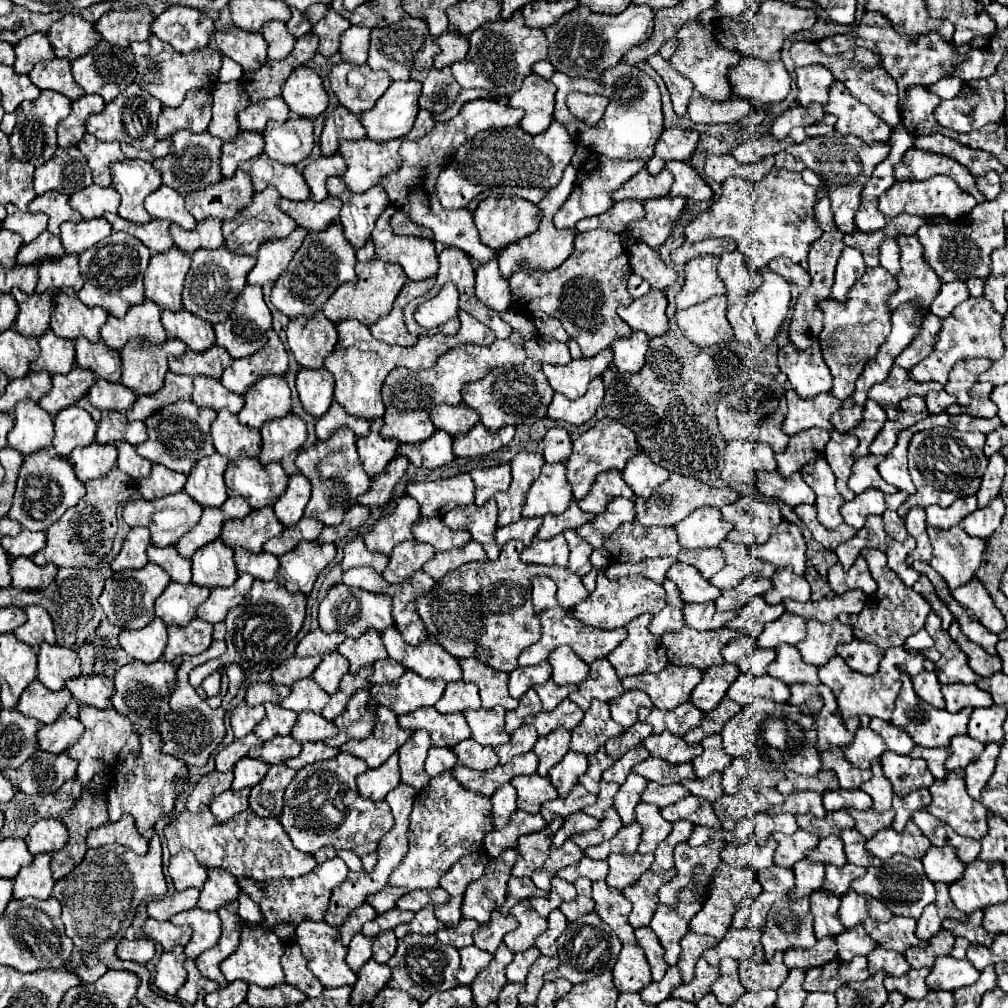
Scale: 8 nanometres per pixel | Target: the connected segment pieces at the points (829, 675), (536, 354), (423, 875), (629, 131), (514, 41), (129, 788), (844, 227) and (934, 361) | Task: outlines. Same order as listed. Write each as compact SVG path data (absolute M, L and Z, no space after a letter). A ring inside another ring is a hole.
M888 648L882 662L880 662L880 670L876 674L860 674L852 668L848 668L848 664L844 664L844 660L840 660L840 656L834 656L828 664L818 668L818 678L822 684L826 684L838 702L838 712L844 720L844 726L854 732L858 728L858 716L860 714L868 714L868 716L876 716L882 720L890 720L896 696L900 692L900 672L908 672L908 676L914 676L916 672L924 670L924 656L916 650L906 652L904 648Z
M532 338L526 342L528 358L518 366L500 366L492 368L484 378L476 382L468 382L462 388L462 400L480 414L480 422L490 430L498 432L502 426L512 424L534 424L546 416L548 404L552 400L554 390L550 388L546 376L542 374L544 364L566 365L572 360L569 348L562 342L544 342L542 338ZM550 348L550 352L548 352Z
M454 770L438 774L414 800L408 828L408 852L390 874L388 884L404 886L408 890L436 888L452 864L456 864L464 854L482 848L484 836L492 828L494 826L488 824L488 798L462 788L454 778Z
M620 62L610 72L604 72L600 80L584 80L584 78L570 78L560 72L554 72L550 82L558 88L556 92L556 110L554 120L564 124L568 134L574 138L574 142L586 146L588 150L612 156L612 158L644 158L648 160L654 152L654 144L660 138L660 132L664 130L664 116L662 116L662 104L660 104L660 92L656 82L636 66L628 66ZM568 92L588 92L588 94L602 94L610 98L610 104L604 112L604 118L596 128L588 128L584 122L570 116L566 108L566 96Z
M516 10L510 20L492 20L470 34L468 56L452 64L452 74L460 88L486 88L498 98L508 98L522 86L522 80L532 72L538 60L546 58L548 40L542 28L528 28L522 12Z
M146 730L140 736L140 752L128 754L126 762L120 764L114 784L108 788L108 814L110 820L116 822L122 814L132 814L136 820L136 828L140 834L146 834L154 828L158 818L170 814L174 808L174 800L184 792L188 784L188 768L182 760L160 752L160 736L158 732Z
M830 132L828 136L806 138L802 144L794 144L792 148L786 148L786 152L792 154L796 160L802 160L810 170L814 170L828 184L834 222L840 228L840 232L850 234L852 230L856 230L854 214L856 214L856 208L860 206L860 192L864 184L870 180L874 166L888 156L890 142L866 144L858 136L842 136L838 132Z
M986 298L964 300L964 304L956 306L952 310L952 314L942 320L942 328L940 328L940 334L938 334L932 354L928 354L928 358L924 358L920 364L916 364L908 372L908 376L912 376L912 380L916 380L916 382L932 382L934 380L934 382L946 384L948 372L952 370L952 366L958 360L978 358L978 356L998 360L1004 354L1004 344L1000 340L1000 330L1004 326L1002 320L1004 320L1004 316L998 314Z

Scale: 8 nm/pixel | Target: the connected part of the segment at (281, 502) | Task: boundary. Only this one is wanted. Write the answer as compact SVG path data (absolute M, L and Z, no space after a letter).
M304 474L288 476L288 486L274 504L276 518L284 526L296 524L304 516L304 508L308 500L310 500L310 480Z

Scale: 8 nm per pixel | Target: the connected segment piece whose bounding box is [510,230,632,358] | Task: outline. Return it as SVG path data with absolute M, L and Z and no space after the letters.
M602 230L582 232L576 234L574 254L558 268L516 272L510 278L512 308L522 312L542 310L552 314L564 324L564 330L582 348L582 354L590 358L608 348L614 338L632 334L632 328L616 312L618 306L632 302L626 288L630 274L628 252L618 234Z

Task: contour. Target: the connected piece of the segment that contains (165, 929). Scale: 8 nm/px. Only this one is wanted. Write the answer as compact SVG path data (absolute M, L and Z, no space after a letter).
M148 918L142 924L142 932L152 942L158 942L164 950L172 950L174 946L186 946L192 930L188 926L174 926L172 922L158 922L154 918Z

